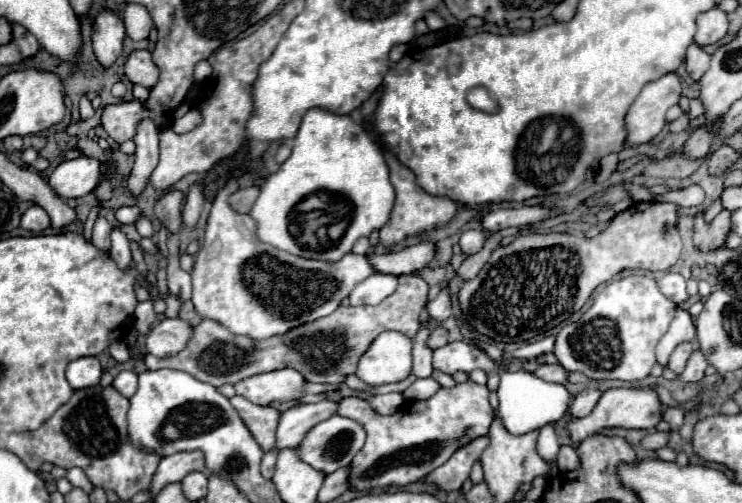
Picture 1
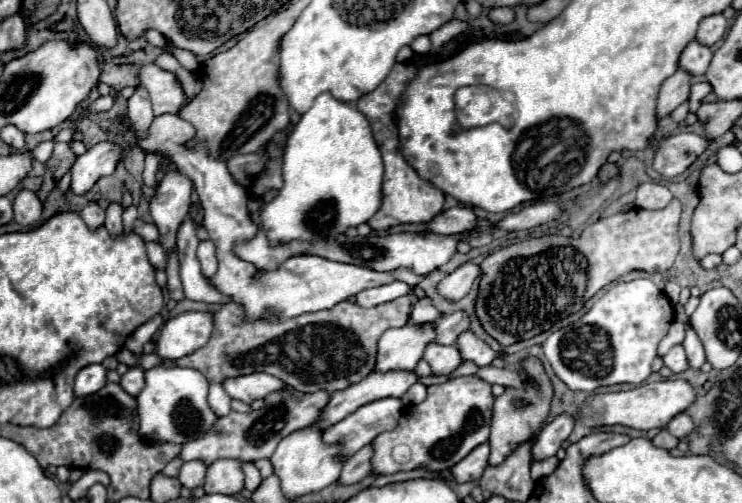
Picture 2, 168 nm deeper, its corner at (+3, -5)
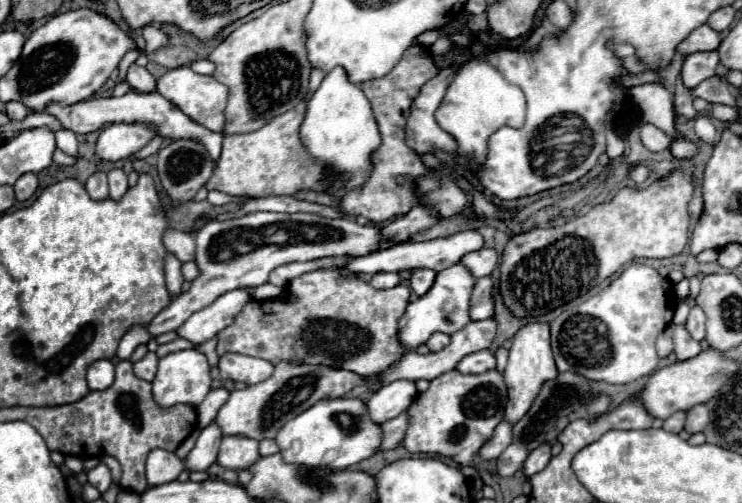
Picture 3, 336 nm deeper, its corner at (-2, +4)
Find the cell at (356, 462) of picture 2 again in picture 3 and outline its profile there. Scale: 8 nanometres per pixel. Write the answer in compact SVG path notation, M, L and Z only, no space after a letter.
M403 411L403 415L397 415L395 419L389 419L387 423L383 423L383 443L381 443L383 451L395 449L403 441L403 435L407 431L407 423L409 423L407 411Z

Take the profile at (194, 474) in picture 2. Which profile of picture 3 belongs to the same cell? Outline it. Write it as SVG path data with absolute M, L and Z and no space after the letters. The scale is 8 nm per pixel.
M211 421L197 437L197 443L191 449L191 453L185 457L185 467L189 471L207 471L217 459L221 439L223 439L223 433L219 431L219 425Z

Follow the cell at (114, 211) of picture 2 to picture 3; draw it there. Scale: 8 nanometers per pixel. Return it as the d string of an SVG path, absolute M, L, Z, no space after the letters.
M111 169L107 173L109 177L109 197L111 199L121 199L123 193L127 191L127 175L123 173L123 169Z

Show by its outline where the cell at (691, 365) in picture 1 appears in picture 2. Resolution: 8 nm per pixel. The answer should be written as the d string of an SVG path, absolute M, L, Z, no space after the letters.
M692 328L686 332L686 338L684 338L682 346L684 346L684 350L686 350L688 366L690 366L692 370L700 370L700 368L702 368L702 364L706 362L706 356L704 356L702 342L698 340L698 336L696 336L696 332L694 332Z

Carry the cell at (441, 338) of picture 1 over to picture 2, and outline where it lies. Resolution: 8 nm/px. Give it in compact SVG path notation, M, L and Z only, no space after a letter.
M464 312L442 316L436 322L436 344L456 344L456 338L464 330L468 330L468 316Z

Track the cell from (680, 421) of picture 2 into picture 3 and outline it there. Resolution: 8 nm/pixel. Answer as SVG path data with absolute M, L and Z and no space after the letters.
M695 405L693 409L687 411L685 431L687 433L699 433L699 431L705 429L707 423L709 423L709 409L707 409L707 405Z

